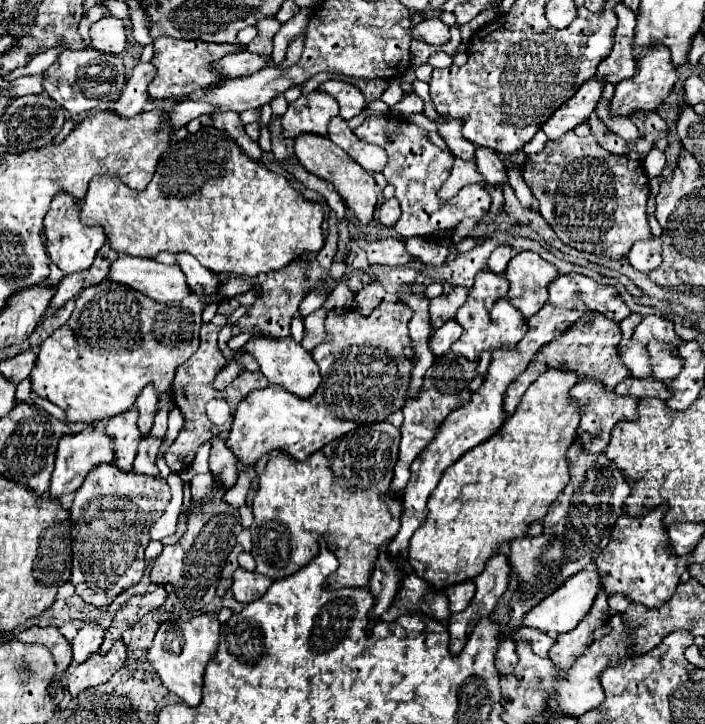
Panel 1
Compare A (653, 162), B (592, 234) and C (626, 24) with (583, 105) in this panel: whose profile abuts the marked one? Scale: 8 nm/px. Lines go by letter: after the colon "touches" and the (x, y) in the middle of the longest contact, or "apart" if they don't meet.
A: apart
B: touches (560, 136)
C: touches (598, 80)

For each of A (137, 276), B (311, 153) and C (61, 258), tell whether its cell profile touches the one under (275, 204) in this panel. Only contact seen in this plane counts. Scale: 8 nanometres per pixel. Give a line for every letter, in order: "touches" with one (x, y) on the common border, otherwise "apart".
A: touches (138, 256)
B: apart
C: touches (91, 226)

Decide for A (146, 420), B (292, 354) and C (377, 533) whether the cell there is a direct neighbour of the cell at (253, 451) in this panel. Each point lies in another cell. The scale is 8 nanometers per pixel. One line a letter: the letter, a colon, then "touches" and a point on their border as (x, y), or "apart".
A: apart
B: touches (297, 395)
C: touches (325, 443)

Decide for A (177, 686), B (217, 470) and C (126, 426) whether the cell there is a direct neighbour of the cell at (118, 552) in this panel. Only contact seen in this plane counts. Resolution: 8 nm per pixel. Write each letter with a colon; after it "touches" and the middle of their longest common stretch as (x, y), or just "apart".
A: apart
B: apart
C: touches (119, 469)

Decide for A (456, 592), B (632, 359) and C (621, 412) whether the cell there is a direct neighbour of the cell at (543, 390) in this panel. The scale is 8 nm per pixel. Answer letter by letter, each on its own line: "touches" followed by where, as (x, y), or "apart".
A: touches (458, 583)
B: apart
C: touches (577, 408)

